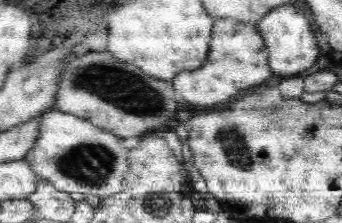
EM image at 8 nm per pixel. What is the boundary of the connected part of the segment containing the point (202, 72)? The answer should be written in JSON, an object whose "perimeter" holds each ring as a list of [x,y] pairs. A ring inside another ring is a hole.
{"perimeter":[[[231,20],[217,22],[210,39],[211,52],[203,68],[195,72],[181,72],[172,80],[174,89],[193,106],[217,106],[233,101],[235,96],[266,87],[274,75],[268,65],[267,47],[261,33],[248,24],[235,24]]]}

